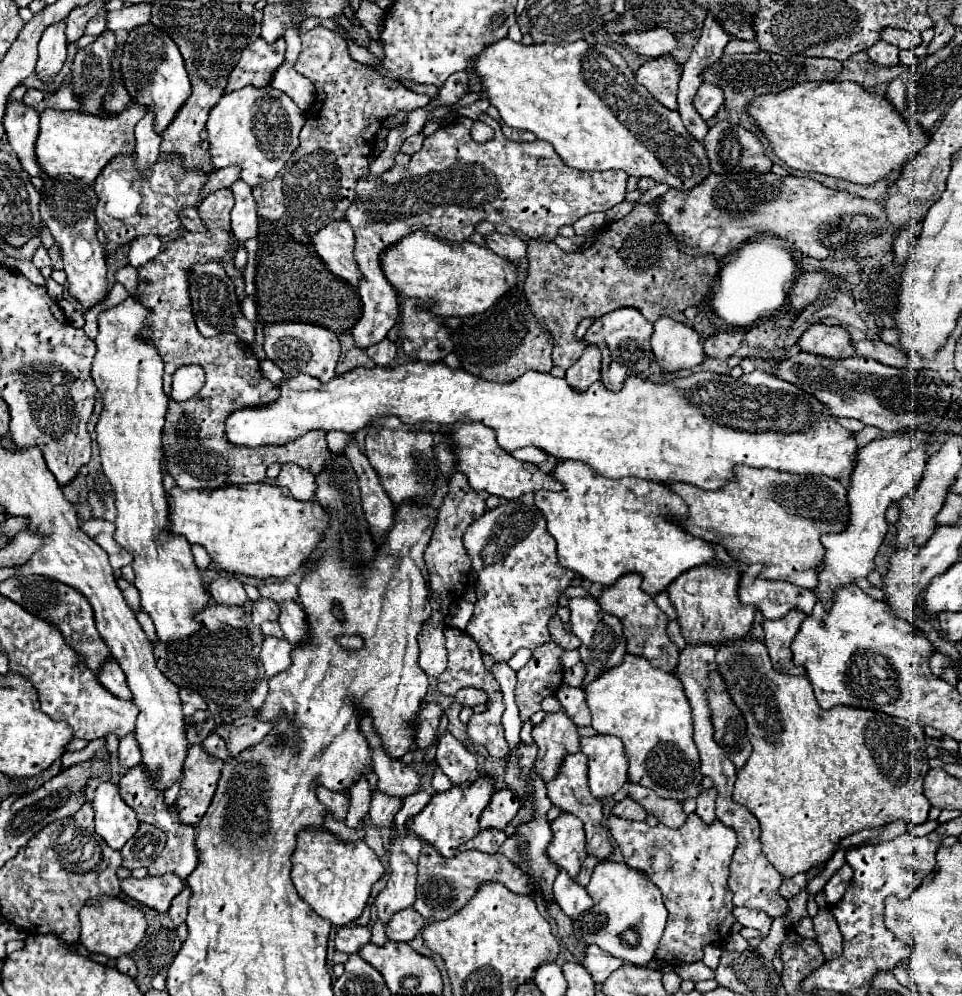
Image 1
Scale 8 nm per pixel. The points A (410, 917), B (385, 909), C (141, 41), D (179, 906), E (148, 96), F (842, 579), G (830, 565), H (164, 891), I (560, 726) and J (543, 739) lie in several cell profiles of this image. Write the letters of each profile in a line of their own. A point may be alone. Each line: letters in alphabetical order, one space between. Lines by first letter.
A
B
C E
D
F G
H
I J

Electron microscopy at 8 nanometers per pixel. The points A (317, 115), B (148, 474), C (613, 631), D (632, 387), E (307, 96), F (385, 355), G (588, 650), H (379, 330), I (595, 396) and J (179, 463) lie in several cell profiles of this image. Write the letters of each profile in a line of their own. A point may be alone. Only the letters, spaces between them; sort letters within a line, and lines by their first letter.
A
B
C G
D I
E
F
H
J

